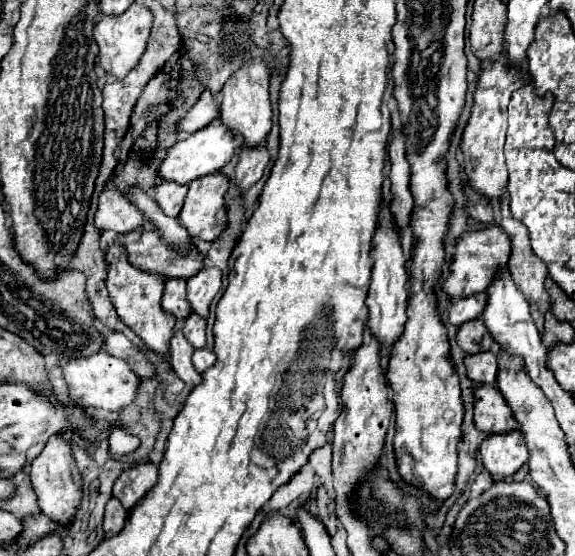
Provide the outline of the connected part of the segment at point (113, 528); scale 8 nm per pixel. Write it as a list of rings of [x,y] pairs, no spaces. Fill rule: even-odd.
[[[110,499],[106,503],[106,515],[104,515],[104,533],[106,535],[114,535],[120,533],[124,523],[126,523],[128,511],[122,507],[122,503],[118,503],[118,499]]]

